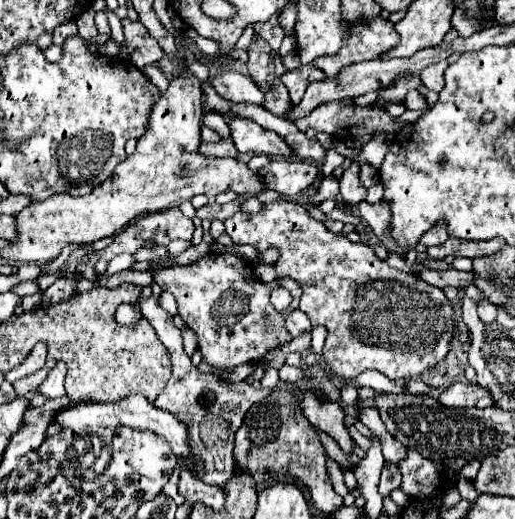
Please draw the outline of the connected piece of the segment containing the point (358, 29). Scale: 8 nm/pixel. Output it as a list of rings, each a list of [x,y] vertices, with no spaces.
[[[371,17],[363,23],[353,23],[345,45],[335,55],[317,57],[313,65],[319,67],[327,77],[337,75],[341,67],[381,57],[385,51],[389,51],[389,47],[397,45],[397,41],[399,35],[391,21],[383,17]]]

